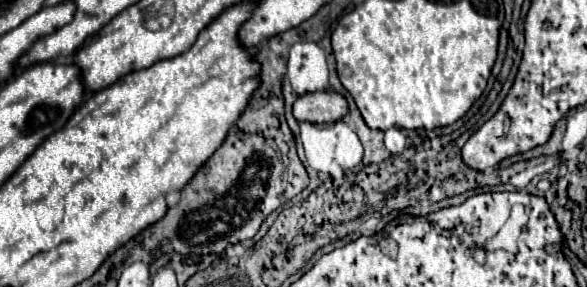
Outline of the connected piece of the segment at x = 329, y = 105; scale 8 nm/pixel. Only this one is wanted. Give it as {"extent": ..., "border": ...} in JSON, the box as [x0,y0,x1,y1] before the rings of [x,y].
{"extent":[294,91,348,123],"border":[[[322,91],[322,93],[308,93],[296,99],[294,103],[294,117],[298,123],[332,123],[340,121],[348,113],[346,99],[336,91]]]}

